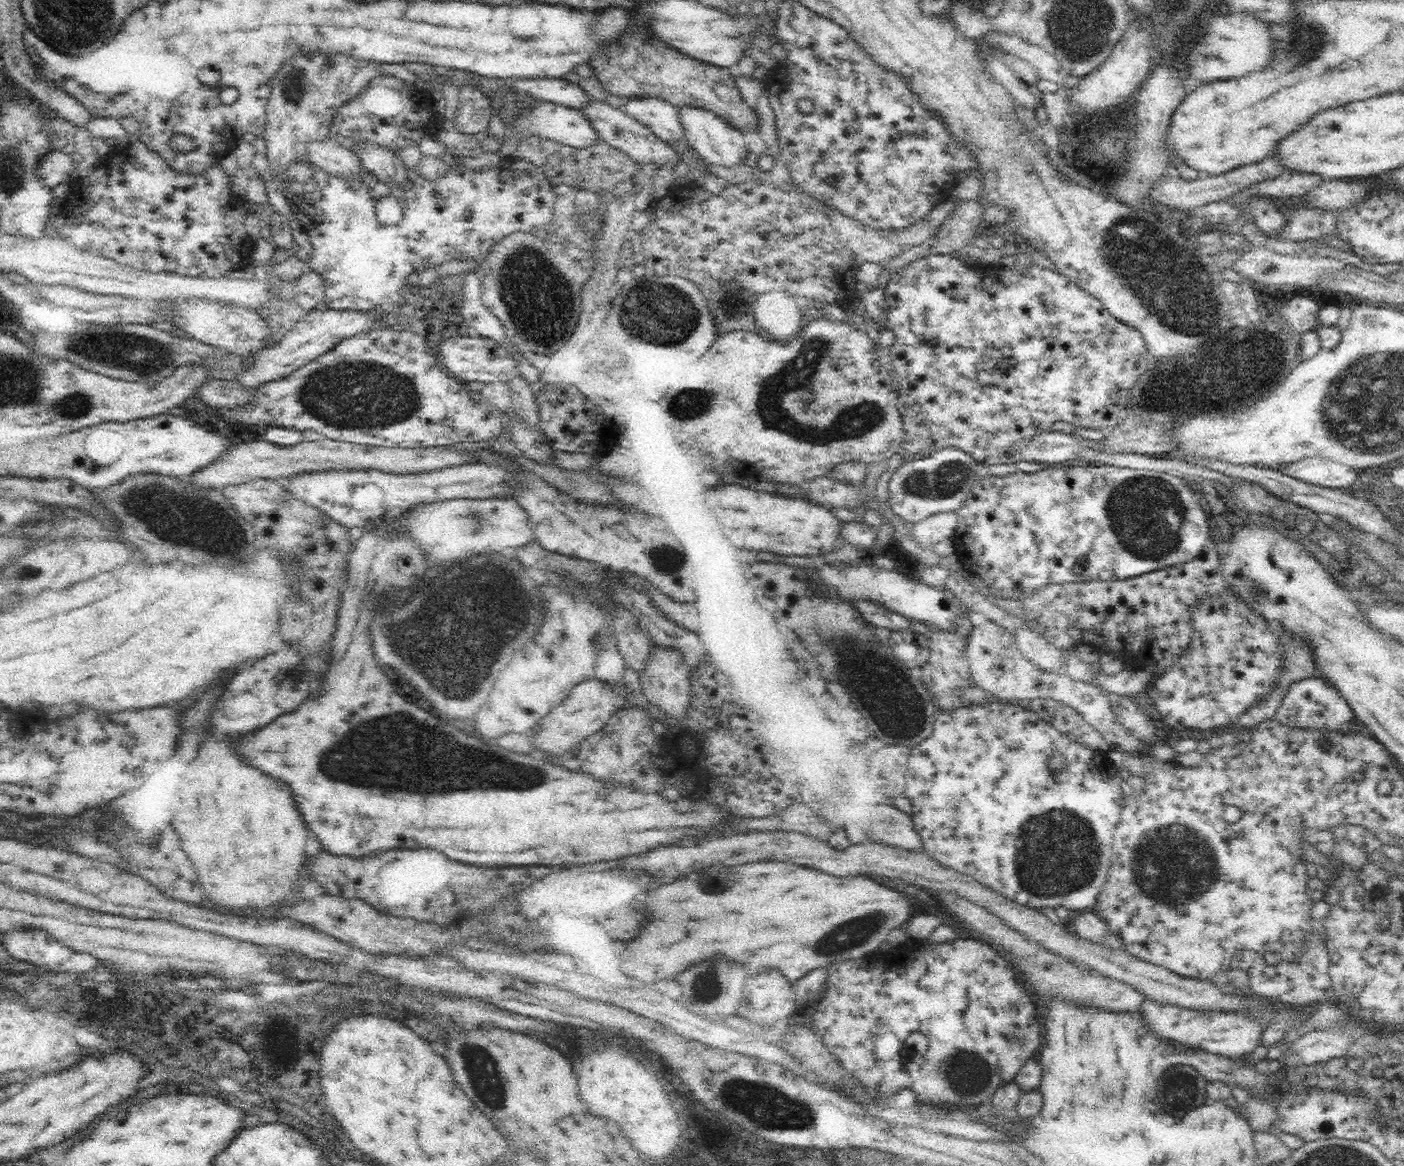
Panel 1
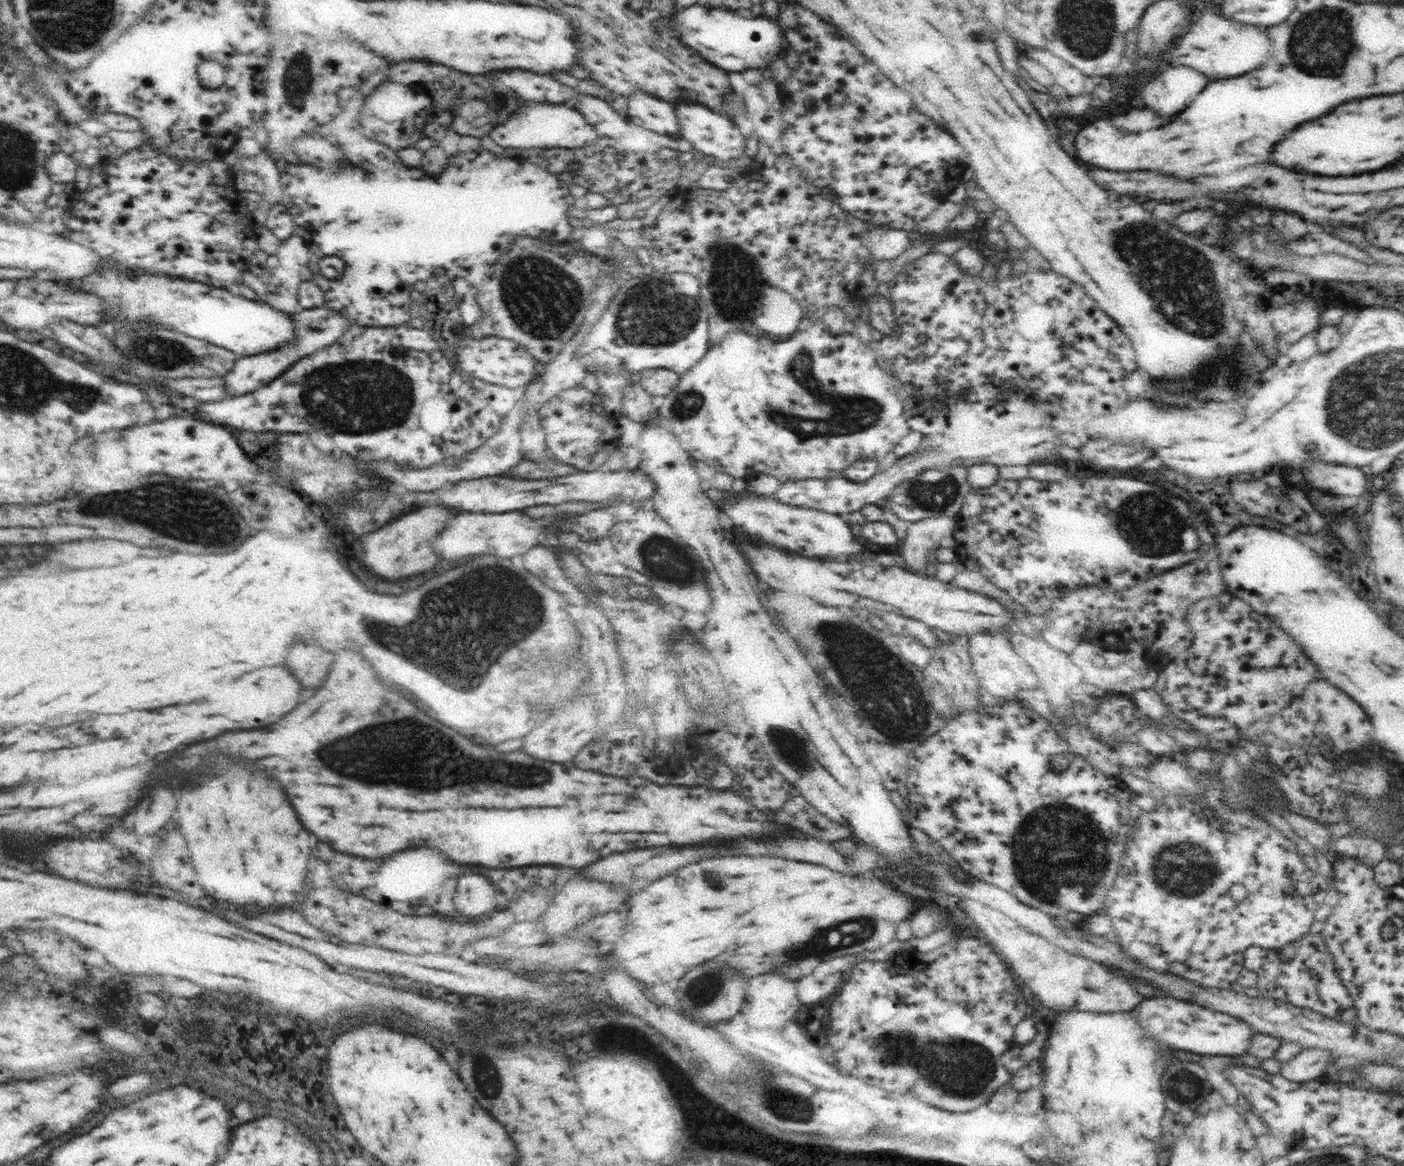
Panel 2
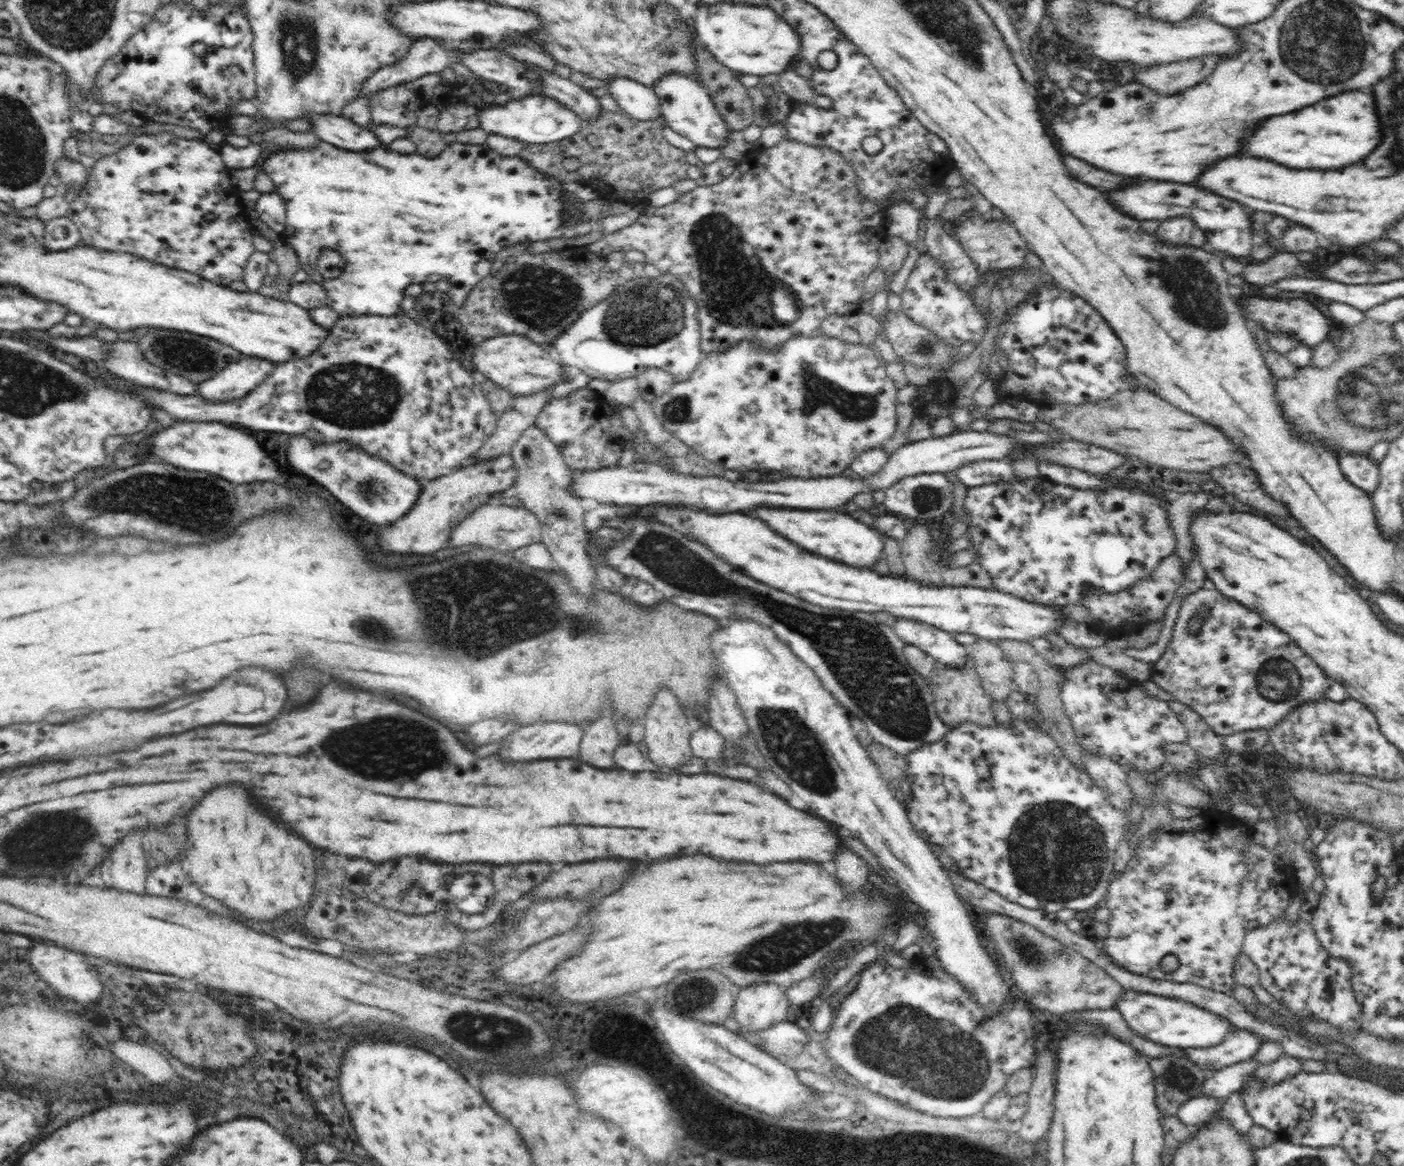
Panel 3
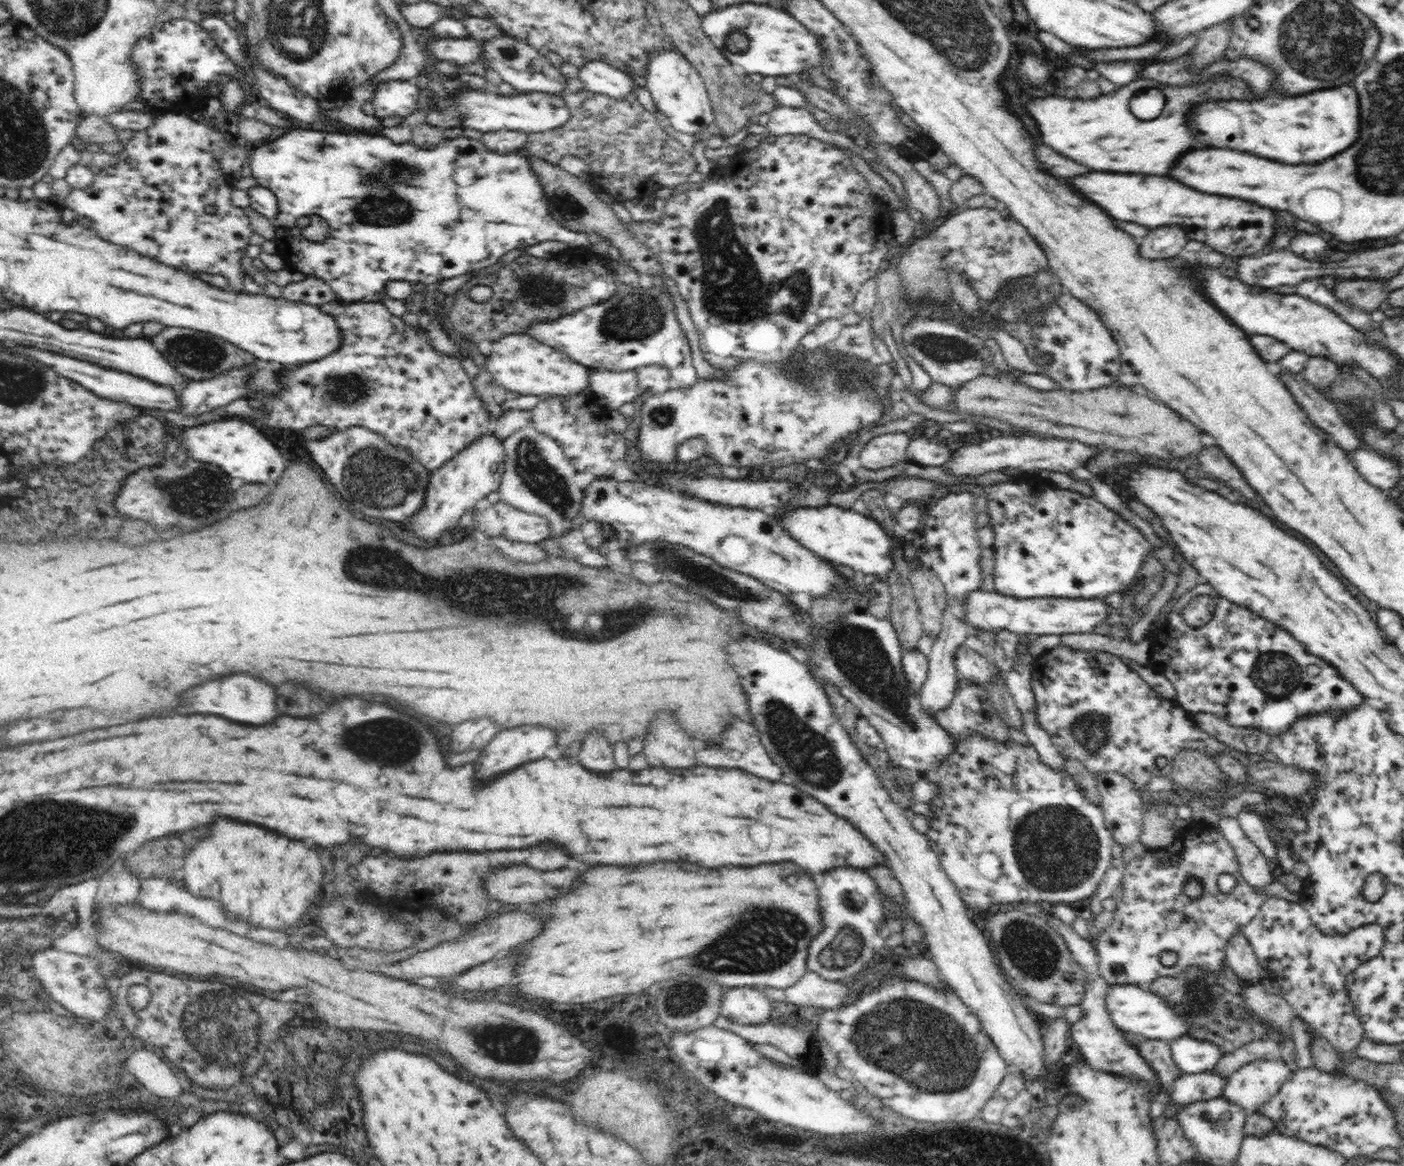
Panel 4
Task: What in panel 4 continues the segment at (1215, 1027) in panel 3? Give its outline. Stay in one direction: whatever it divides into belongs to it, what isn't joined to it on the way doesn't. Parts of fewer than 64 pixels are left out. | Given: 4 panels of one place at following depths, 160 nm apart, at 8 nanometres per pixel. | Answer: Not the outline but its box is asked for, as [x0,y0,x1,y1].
[1105,985,1190,1042]

